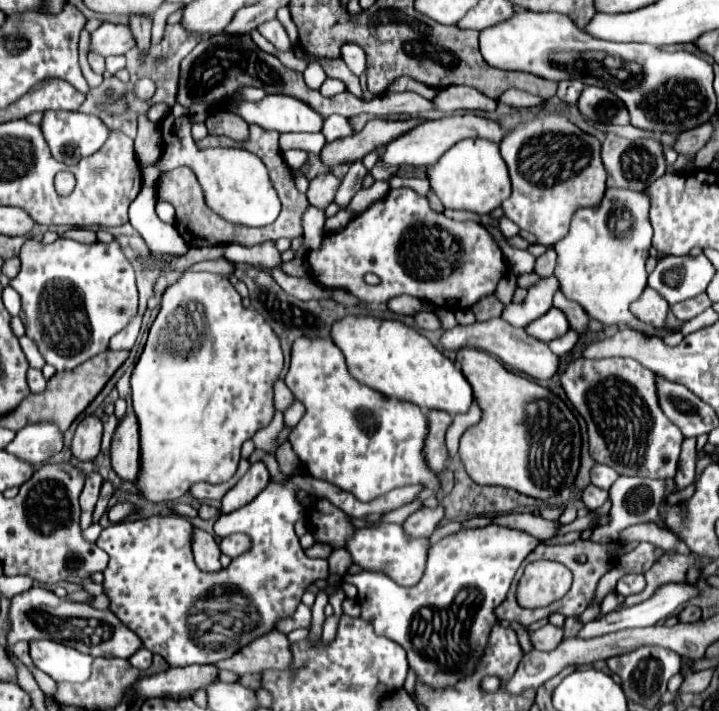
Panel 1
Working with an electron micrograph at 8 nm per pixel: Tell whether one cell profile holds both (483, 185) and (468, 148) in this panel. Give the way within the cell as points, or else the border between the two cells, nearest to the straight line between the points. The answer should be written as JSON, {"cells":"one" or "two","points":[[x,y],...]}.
{"cells":"one","points":[[477,190]]}

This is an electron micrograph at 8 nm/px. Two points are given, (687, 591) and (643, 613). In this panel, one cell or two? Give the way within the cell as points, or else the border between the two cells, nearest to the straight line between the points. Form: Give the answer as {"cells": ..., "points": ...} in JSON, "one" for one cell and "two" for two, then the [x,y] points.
{"cells":"one","points":[[648,614]]}

